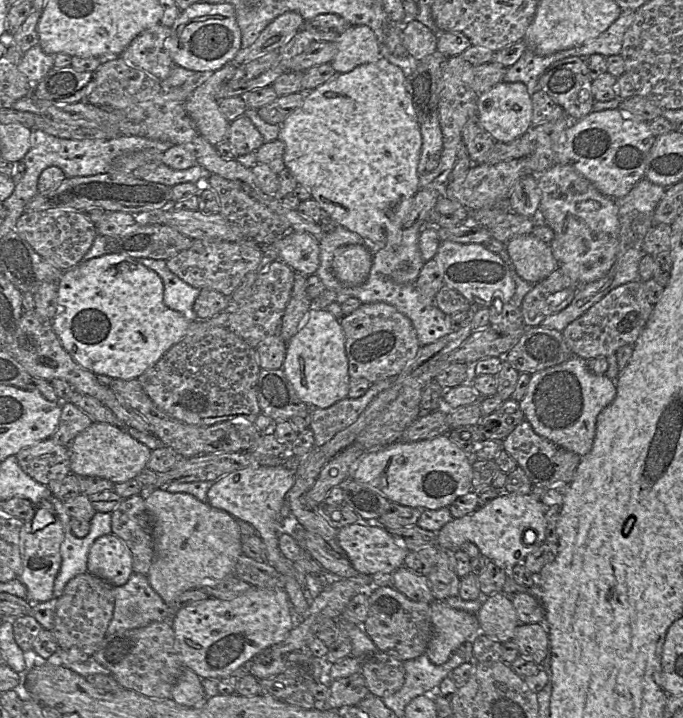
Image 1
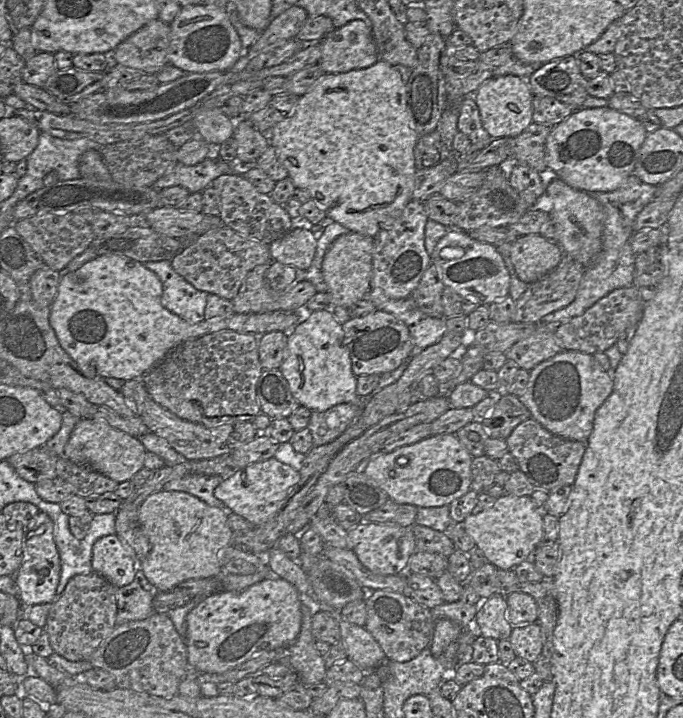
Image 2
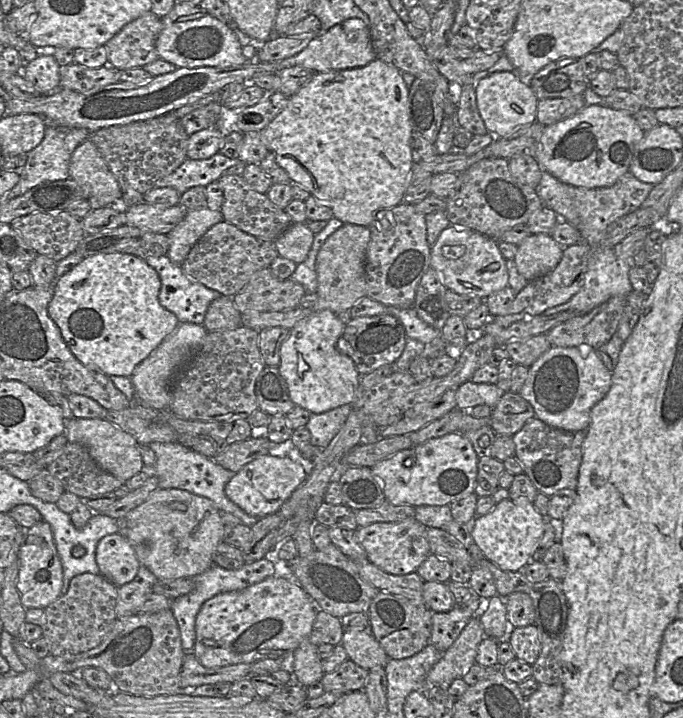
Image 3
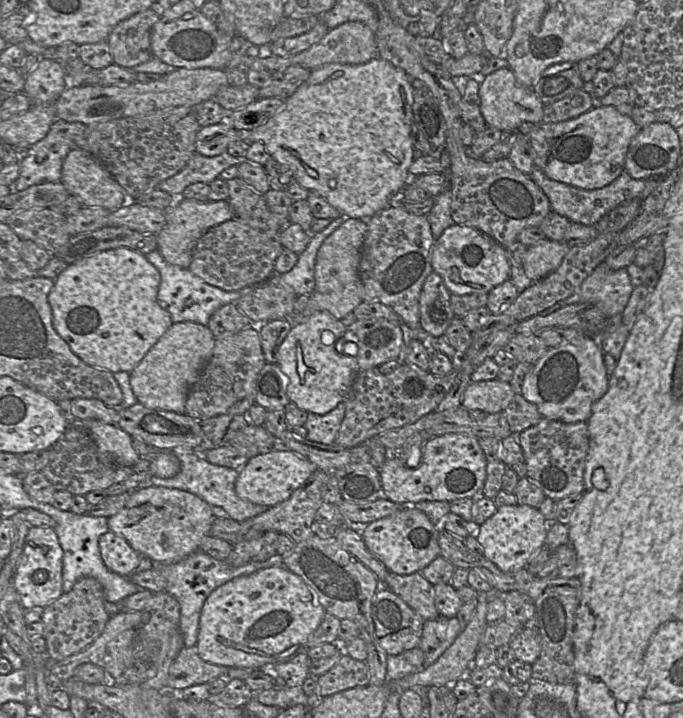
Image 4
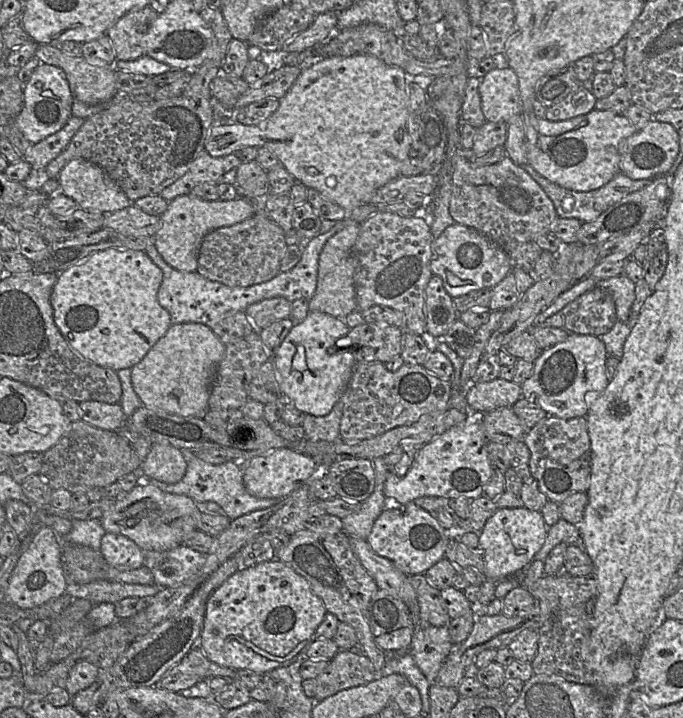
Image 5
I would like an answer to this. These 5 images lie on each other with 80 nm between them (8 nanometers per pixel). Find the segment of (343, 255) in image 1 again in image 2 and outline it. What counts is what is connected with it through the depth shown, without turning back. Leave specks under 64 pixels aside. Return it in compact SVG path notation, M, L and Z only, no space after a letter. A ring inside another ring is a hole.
M352 231L340 235L332 242L321 267L328 287L330 308L341 306L347 309L358 300L364 299L371 290L373 247L373 237Z

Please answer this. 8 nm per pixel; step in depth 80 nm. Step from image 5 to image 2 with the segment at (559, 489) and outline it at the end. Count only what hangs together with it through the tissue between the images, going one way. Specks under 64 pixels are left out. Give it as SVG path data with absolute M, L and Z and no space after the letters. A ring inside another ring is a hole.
M533 418L516 426L505 441L508 452L517 460L520 470L534 488L547 493L564 485L572 486L586 449L586 443L552 434Z

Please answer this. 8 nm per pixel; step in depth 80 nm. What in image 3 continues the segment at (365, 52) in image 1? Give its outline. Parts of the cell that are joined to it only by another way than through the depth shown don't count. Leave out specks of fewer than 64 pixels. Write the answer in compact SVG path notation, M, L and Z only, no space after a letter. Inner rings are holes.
M351 18L318 34L304 50L296 55L272 64L275 65L276 71L292 66L302 66L317 73L363 67L375 58L369 27L361 19Z

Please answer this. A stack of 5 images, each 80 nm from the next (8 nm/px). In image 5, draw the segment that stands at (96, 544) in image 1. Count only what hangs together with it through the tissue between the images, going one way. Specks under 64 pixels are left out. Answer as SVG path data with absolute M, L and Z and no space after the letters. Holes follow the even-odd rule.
M106 532L100 543L105 560L118 569L131 570L144 564L144 551L130 538Z

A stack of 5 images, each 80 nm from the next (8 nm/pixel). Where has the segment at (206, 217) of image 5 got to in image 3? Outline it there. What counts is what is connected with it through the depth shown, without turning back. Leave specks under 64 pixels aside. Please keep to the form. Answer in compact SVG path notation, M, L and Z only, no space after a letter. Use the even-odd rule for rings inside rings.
M202 209L188 210L184 219L167 234L169 238L168 258L181 265L192 247L214 225L223 221L220 210Z

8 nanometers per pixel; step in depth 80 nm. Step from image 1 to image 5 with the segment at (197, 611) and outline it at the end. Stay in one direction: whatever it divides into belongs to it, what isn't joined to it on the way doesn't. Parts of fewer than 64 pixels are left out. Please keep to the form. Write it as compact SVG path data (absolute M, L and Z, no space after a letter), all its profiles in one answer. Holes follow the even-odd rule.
M281 560L264 561L229 576L210 595L206 603L199 645L206 657L222 666L249 669L264 675L275 668L293 663L298 653L306 652L327 610L308 581Z

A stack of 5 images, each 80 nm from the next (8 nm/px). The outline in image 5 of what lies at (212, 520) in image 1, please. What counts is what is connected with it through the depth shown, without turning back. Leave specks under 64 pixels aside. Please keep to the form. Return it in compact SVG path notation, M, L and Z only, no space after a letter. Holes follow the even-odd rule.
M138 484L116 498L115 504L102 518L106 532L122 534L133 540L142 551L165 551L189 538L197 529L201 516L198 504L190 497L161 490L153 484Z

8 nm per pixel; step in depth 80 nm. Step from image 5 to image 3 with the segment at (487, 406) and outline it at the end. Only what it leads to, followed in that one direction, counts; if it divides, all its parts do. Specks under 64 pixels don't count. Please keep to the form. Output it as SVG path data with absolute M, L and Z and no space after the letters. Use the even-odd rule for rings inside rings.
M466 381L456 390L456 407L462 410L472 409L478 405L487 405L493 409L504 393L506 392L496 384Z

